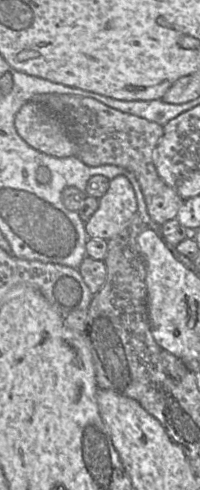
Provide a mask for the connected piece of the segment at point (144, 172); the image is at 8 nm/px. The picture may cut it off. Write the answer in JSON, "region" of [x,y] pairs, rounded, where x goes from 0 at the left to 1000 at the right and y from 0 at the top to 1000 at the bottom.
{"region":[[[200,192],[160,198],[315,255],[380,300],[380,320],[435,339],[575,337],[670,353],[715,394],[750,445],[795,459],[875,445],[920,416],[890,394],[790,357],[765,312],[820,273],[820,257],[615,231],[460,202],[385,194]]]}

